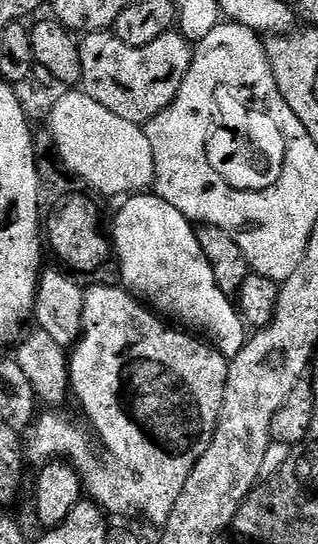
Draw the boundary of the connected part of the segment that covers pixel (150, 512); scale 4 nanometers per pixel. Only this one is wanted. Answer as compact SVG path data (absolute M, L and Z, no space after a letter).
M121 285L87 289L84 293L82 337L68 354L70 389L73 397L78 397L83 412L90 414L90 426L98 433L106 454L97 454L90 447L89 436L72 419L56 414L60 412L39 413L24 438L27 459L30 457L38 463L43 460L68 460L82 477L82 489L89 501L101 506L107 515L146 517L155 528L166 525L180 492L184 492L188 476L192 476L196 460L200 460L200 456L208 452L208 444L212 444L228 380L228 359L209 341L185 329L165 324L170 325Z

